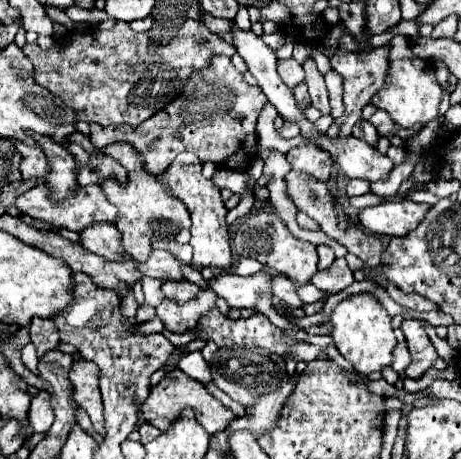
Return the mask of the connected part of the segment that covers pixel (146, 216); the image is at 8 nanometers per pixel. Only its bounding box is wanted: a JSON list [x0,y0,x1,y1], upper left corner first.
[101,143,191,263]

